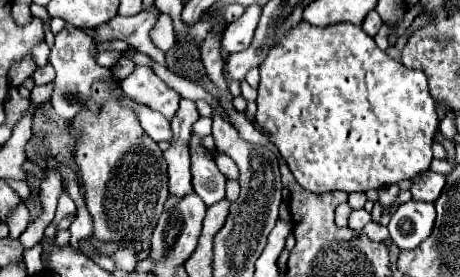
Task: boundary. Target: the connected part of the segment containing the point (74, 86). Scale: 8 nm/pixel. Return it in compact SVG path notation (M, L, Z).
M66 24L66 28L54 36L54 48L50 50L50 56L48 56L48 64L52 64L52 68L56 70L56 78L52 82L54 90L52 90L50 104L62 120L72 120L78 114L78 110L84 106L92 114L98 114L100 104L92 98L92 84L102 80L102 82L110 82L114 86L110 70L96 64L94 52L96 52L94 40L72 24Z

